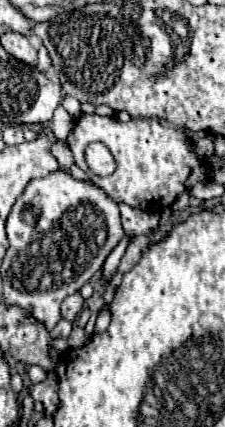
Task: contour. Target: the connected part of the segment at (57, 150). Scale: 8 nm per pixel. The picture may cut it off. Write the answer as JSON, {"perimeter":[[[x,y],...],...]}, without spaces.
{"perimeter":[[[54,142],[51,145],[52,155],[59,162],[60,168],[62,170],[68,170],[74,164],[74,158],[69,147],[62,142]]]}

